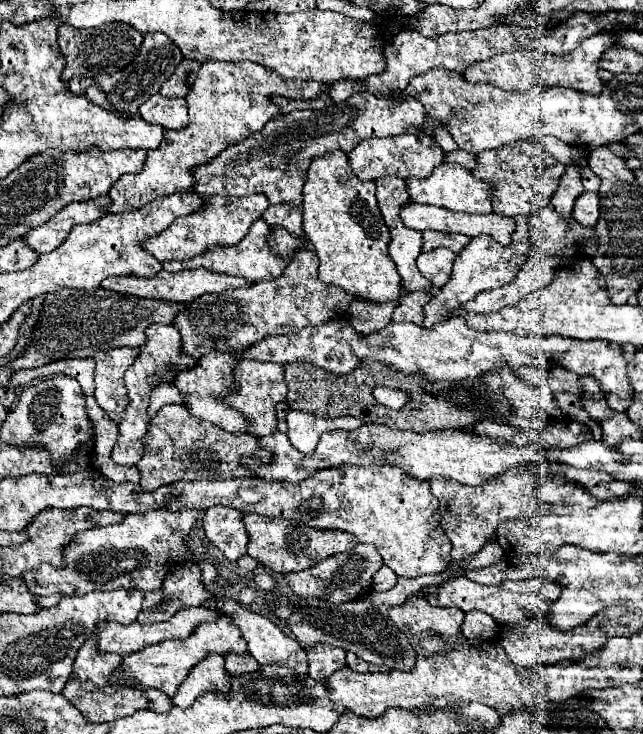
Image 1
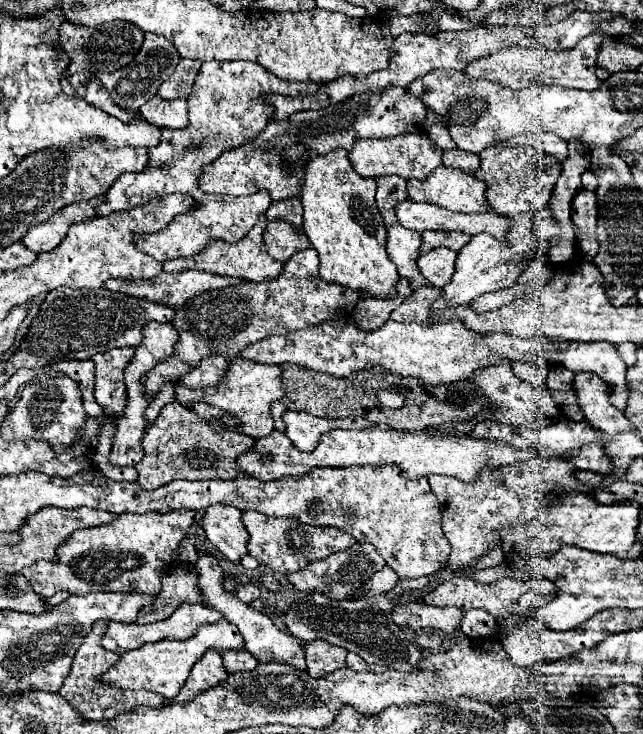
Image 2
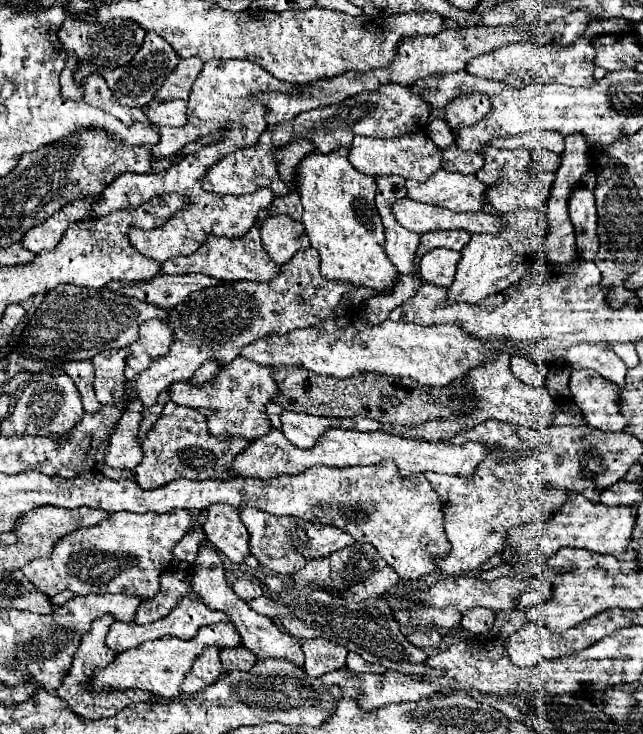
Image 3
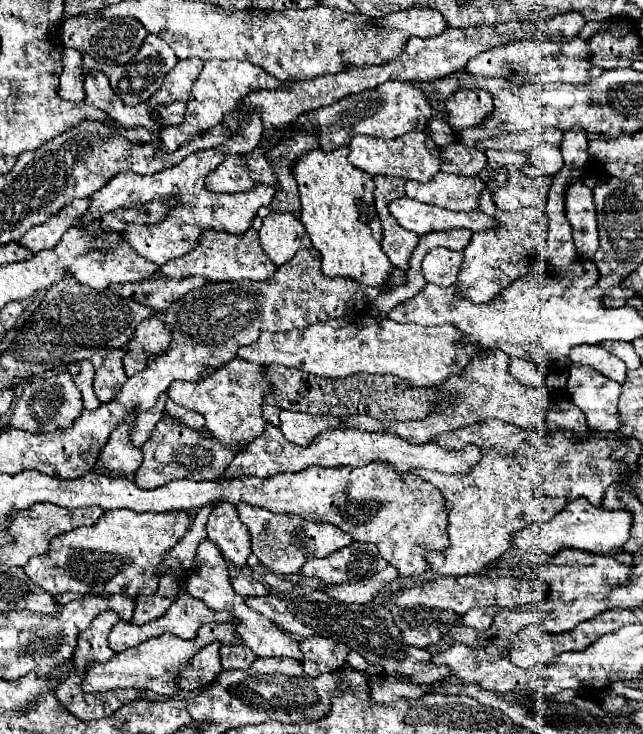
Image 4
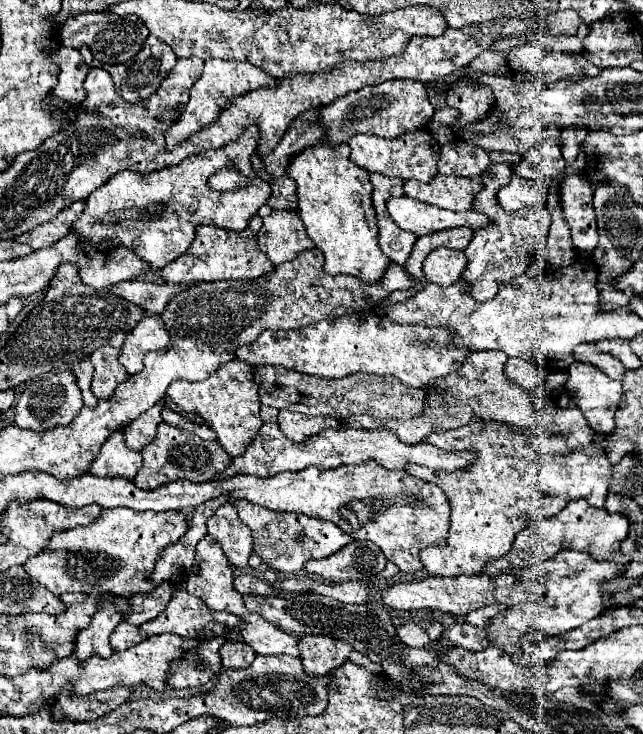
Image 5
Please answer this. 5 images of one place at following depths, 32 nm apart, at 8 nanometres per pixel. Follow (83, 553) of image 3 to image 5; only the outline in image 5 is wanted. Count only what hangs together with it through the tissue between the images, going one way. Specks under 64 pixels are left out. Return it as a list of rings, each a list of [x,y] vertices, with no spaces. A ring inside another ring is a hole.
[[[104,508],[100,518],[88,526],[54,532],[48,546],[40,554],[32,556],[24,568],[54,596],[86,592],[94,596],[116,594],[130,598],[136,592],[150,592],[154,588],[150,574],[158,554],[166,546],[178,542],[186,528],[186,516],[176,510],[134,512],[132,508]]]

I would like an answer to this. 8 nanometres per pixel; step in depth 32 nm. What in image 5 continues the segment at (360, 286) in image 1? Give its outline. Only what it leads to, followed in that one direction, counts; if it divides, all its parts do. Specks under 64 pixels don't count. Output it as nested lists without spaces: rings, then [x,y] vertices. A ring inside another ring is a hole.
[[[320,140],[316,146],[304,148],[292,160],[288,160],[288,176],[296,182],[298,196],[298,214],[306,224],[308,238],[316,244],[318,250],[324,252],[324,270],[332,276],[336,274],[352,274],[364,282],[376,282],[384,274],[384,268],[390,264],[388,256],[378,246],[378,228],[376,228],[376,212],[372,208],[372,184],[368,180],[368,172],[350,160],[350,146],[340,144],[332,146],[326,140]]]

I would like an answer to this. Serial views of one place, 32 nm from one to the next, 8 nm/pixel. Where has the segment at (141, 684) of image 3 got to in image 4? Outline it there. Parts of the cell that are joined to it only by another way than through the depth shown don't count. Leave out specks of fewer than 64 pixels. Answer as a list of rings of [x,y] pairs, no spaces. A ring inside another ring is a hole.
[[[204,624],[204,628],[200,628],[200,632],[194,640],[182,640],[172,634],[150,638],[134,648],[114,654],[108,662],[90,662],[80,676],[82,678],[80,688],[84,694],[104,692],[104,690],[112,690],[112,688],[136,688],[136,690],[150,688],[158,694],[166,694],[166,696],[174,694],[178,690],[174,686],[178,670],[188,664],[188,660],[194,656],[194,652],[198,648],[202,648],[204,644],[210,644],[210,642],[236,644],[238,642],[236,628],[232,624]]]

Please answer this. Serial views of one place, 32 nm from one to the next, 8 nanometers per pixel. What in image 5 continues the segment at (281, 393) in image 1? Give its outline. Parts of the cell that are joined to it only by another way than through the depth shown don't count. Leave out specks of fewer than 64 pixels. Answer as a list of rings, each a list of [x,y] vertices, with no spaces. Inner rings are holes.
[[[230,360],[220,364],[220,368],[208,380],[202,382],[174,381],[168,387],[166,395],[182,410],[200,414],[212,426],[212,430],[216,430],[218,442],[230,456],[244,454],[248,444],[254,440],[256,432],[262,426],[258,414],[260,398],[258,398],[258,386],[252,378],[252,366],[240,360]]]

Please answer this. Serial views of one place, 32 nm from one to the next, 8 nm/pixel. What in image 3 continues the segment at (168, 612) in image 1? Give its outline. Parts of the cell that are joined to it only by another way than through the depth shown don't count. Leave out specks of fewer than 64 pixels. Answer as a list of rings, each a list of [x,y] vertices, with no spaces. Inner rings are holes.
[[[164,572],[160,576],[160,592],[152,598],[144,598],[140,608],[136,610],[136,624],[148,624],[166,616],[180,600],[180,596],[192,596],[188,592],[188,580],[192,574],[184,572]]]

